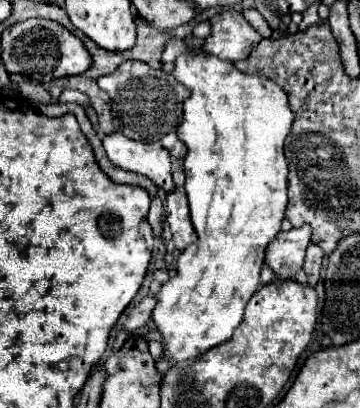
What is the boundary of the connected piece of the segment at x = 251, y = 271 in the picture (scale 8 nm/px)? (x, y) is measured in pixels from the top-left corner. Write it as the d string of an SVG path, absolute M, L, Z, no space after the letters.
M192 35L186 37L184 43L188 51L176 59L172 75L190 89L190 97L184 101L184 123L180 125L178 137L188 147L184 157L186 195L198 241L178 255L176 275L162 285L156 295L152 321L156 323L162 335L160 343L164 345L164 355L156 361L160 377L180 361L198 359L208 349L226 343L240 325L246 303L258 291L264 251L280 231L280 221L288 201L288 161L284 157L284 139L294 121L288 95L272 79L252 77L238 71L232 63L208 55L204 39Z

